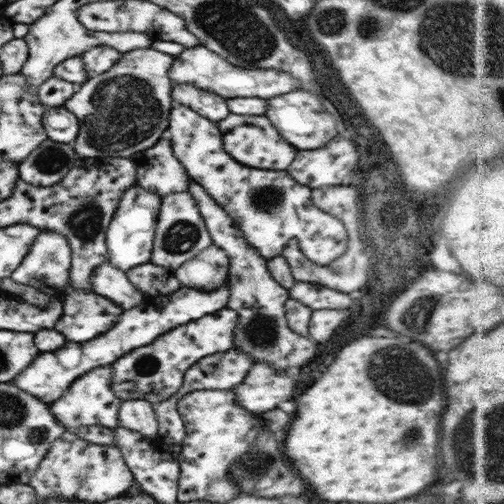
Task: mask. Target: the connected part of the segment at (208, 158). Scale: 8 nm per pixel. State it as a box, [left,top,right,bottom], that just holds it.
[167,104,350,266]

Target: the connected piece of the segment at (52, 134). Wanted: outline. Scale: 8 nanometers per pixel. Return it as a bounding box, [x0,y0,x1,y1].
[42,107,78,144]

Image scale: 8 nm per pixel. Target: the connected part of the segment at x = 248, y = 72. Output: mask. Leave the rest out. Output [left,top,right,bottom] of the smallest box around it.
[168,46,300,99]

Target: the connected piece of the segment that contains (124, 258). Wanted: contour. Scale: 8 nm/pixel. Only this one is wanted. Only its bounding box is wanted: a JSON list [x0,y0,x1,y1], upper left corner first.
[106,186,162,272]

